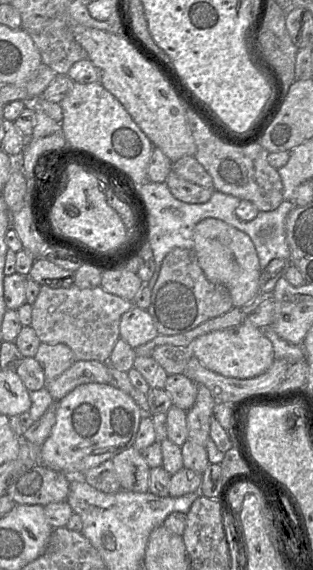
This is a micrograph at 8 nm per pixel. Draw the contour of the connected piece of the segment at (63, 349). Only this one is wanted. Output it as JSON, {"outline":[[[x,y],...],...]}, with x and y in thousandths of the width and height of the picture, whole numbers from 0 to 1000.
{"outline":[[[128,602],[109,626],[141,649],[147,674],[176,667],[246,633],[233,616],[198,602]]]}

